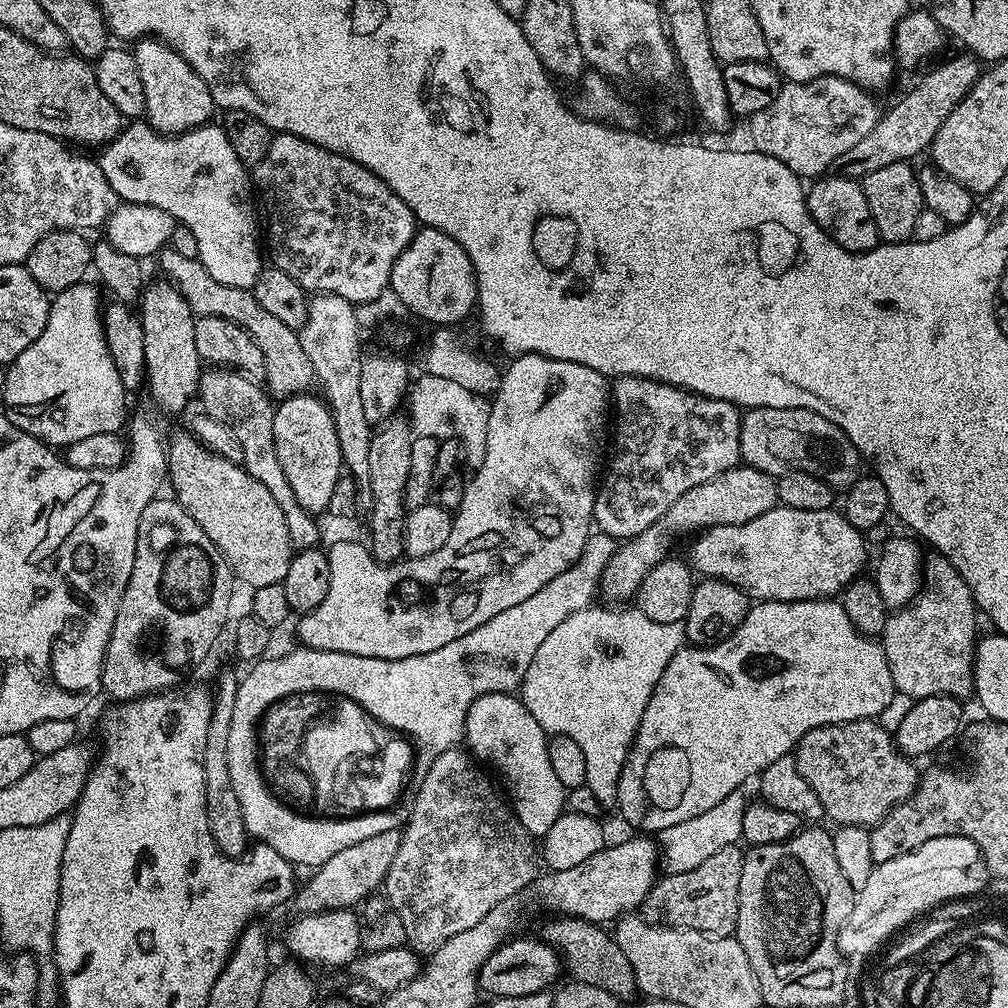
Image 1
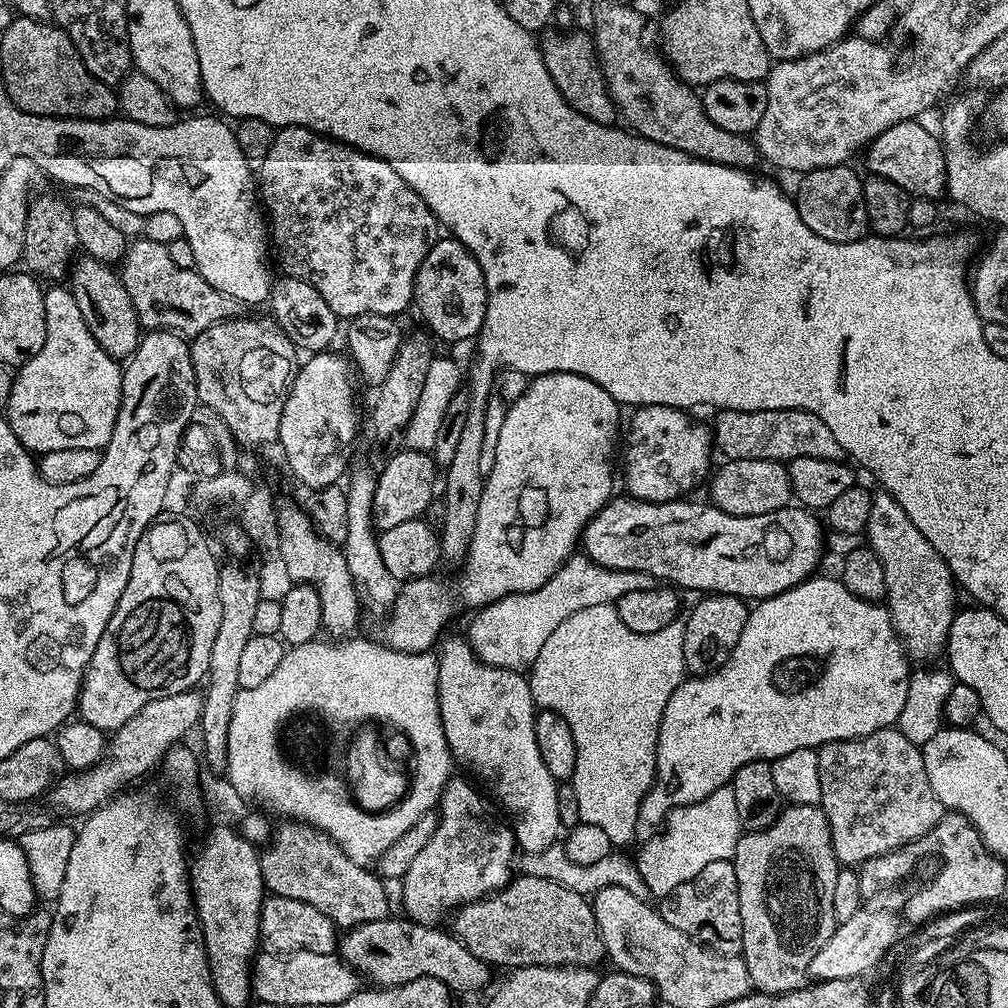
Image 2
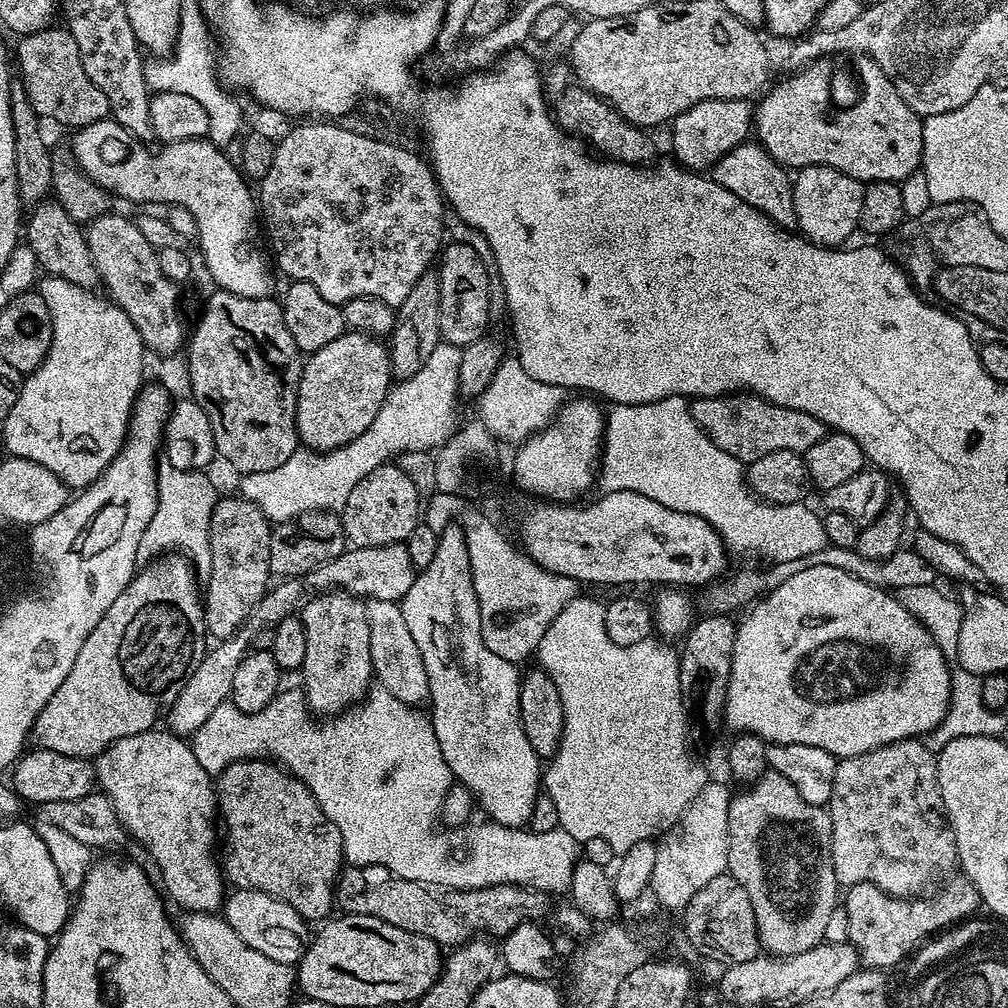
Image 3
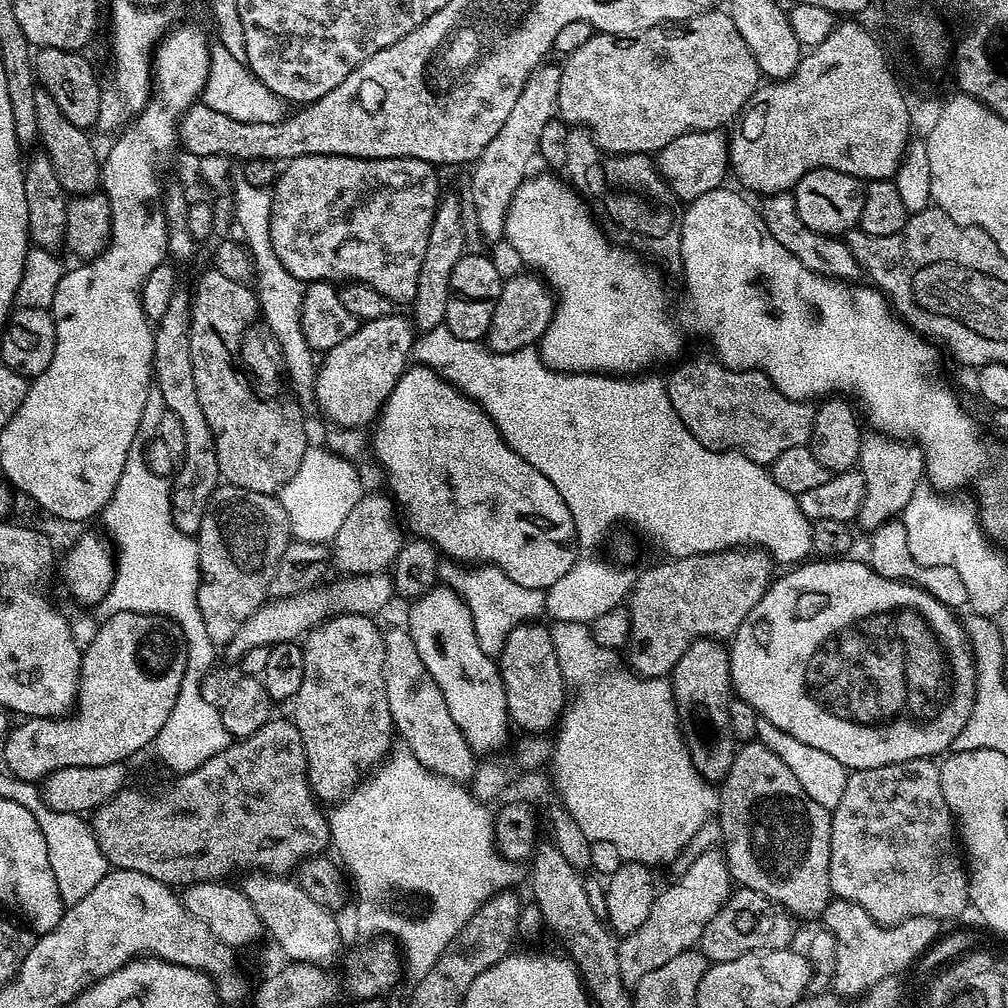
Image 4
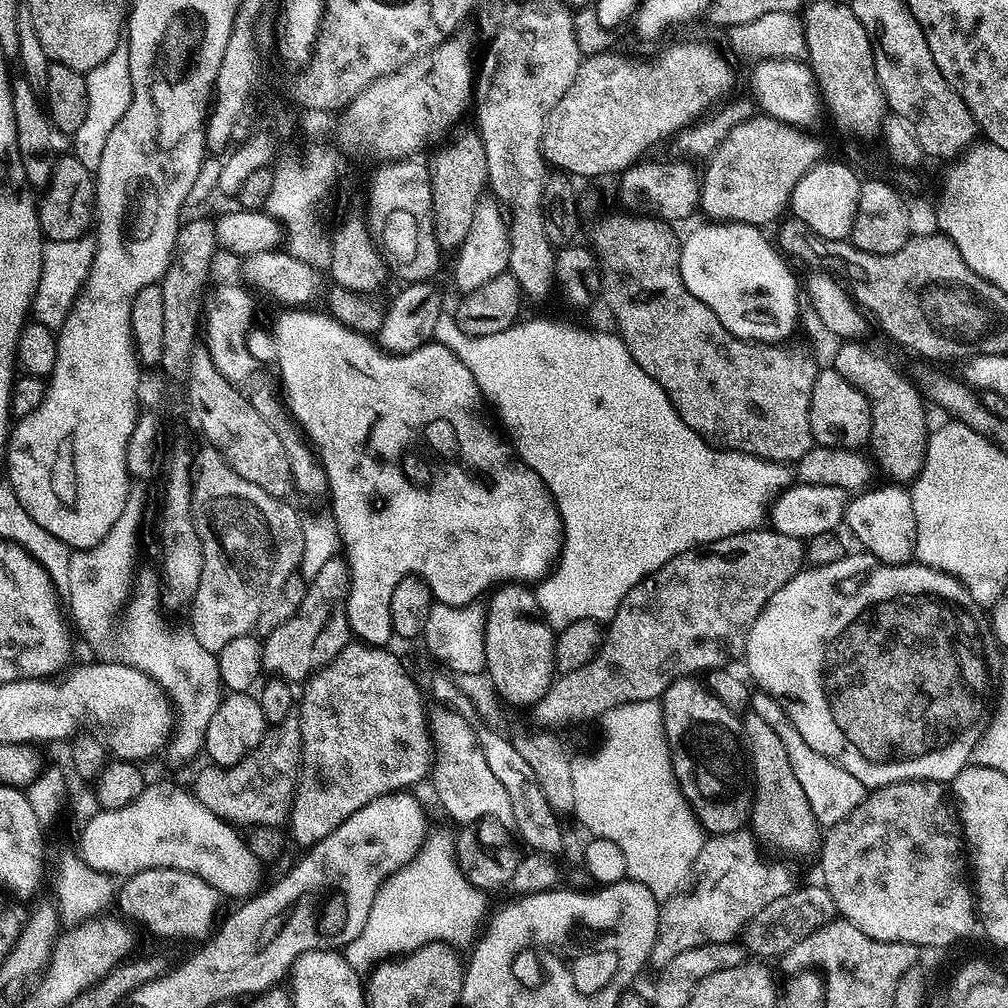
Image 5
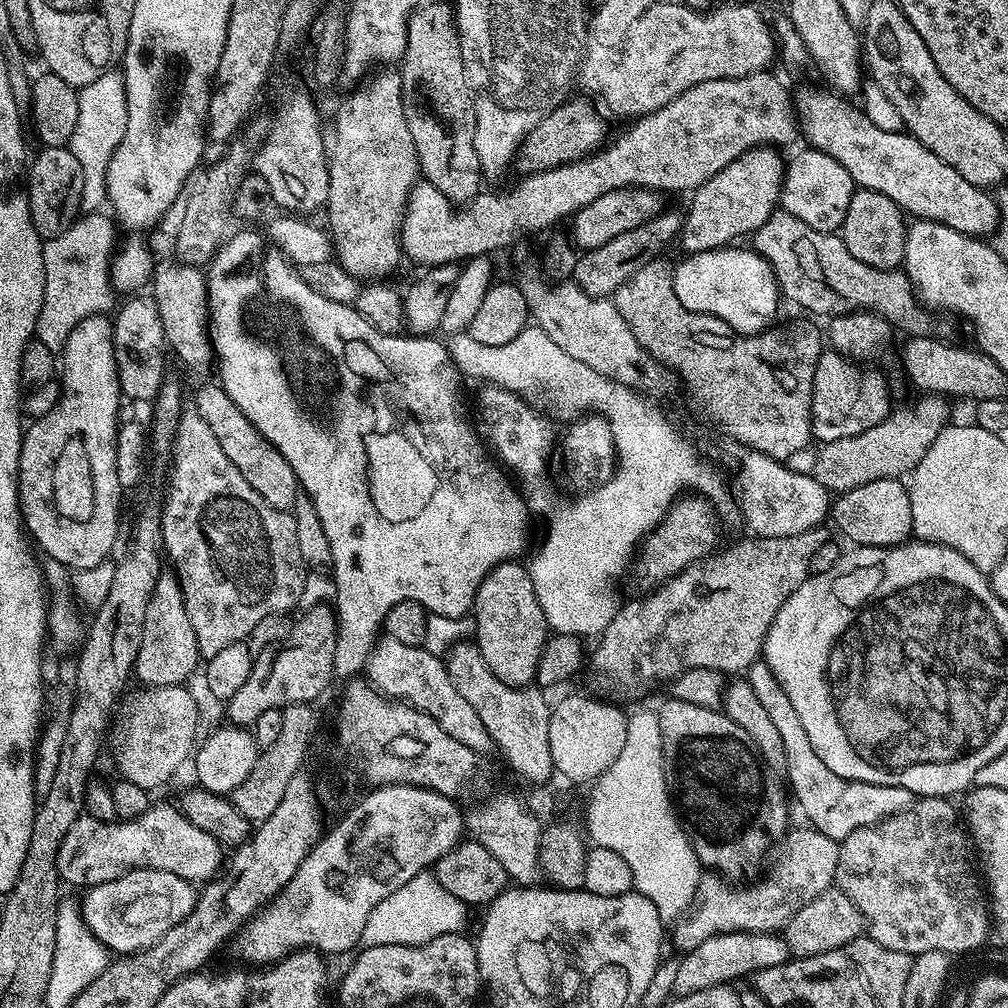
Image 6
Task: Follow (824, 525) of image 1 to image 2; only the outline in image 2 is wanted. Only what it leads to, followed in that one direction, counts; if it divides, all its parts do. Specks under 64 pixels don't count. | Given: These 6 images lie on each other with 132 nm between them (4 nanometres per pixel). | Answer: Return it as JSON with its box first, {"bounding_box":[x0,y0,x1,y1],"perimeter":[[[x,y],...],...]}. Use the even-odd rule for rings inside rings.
{"bounding_box":[583,494,826,602],"perimeter":[[[628,494],[621,495],[609,500],[608,505],[584,527],[583,555],[603,568],[648,572],[657,581],[677,584],[672,585],[677,589],[693,588],[700,592],[696,594],[738,596],[745,602],[769,600],[809,579],[819,569],[816,567],[820,564],[820,555],[826,552],[825,529],[822,524],[820,529],[819,522],[812,517],[815,515],[803,506],[789,506],[770,514],[735,516],[726,514],[711,502],[699,504],[696,500],[688,500],[692,498],[651,504],[634,500]]]}

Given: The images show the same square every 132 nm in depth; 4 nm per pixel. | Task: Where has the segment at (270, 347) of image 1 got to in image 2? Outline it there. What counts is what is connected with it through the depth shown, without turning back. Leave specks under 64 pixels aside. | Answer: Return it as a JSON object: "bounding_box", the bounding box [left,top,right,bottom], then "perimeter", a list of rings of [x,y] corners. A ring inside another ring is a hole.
{"bounding_box":[118,238,242,338],"perimeter":[[[147,238],[133,239],[118,265],[118,275],[126,286],[126,294],[130,294],[130,302],[134,302],[134,310],[144,330],[163,330],[194,338],[212,324],[235,320],[241,315],[242,305],[238,298],[214,290],[195,268],[174,266],[167,244]]]}

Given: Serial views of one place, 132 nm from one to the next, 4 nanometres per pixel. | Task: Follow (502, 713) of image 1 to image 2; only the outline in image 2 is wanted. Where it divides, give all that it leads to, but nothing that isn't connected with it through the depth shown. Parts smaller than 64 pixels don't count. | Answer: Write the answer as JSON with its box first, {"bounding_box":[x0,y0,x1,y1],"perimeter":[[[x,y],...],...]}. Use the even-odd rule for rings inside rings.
{"bounding_box":[438,635,562,854],"perimeter":[[[463,635],[447,636],[438,644],[438,702],[442,730],[452,751],[452,759],[459,767],[461,764],[466,771],[473,772],[477,776],[475,779],[489,793],[492,791],[500,799],[501,806],[512,815],[510,827],[516,834],[516,846],[521,853],[535,854],[546,850],[562,836],[560,792],[556,789],[559,788],[557,780],[542,762],[542,754],[538,754],[538,742],[534,738],[538,709],[532,701],[528,677],[524,672],[483,664]]]}

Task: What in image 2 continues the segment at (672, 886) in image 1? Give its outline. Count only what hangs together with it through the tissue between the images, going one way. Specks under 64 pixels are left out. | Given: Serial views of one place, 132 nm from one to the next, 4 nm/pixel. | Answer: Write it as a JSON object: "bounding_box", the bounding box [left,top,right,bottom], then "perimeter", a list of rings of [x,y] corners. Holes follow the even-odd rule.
{"bounding_box":[658,860,742,956],"perimeter":[[[731,860],[710,862],[690,882],[682,882],[668,896],[659,901],[658,911],[670,926],[689,934],[700,934],[703,928],[712,928],[711,947],[717,952],[725,952],[728,956],[740,956],[742,953],[742,910],[738,910],[738,878]]]}

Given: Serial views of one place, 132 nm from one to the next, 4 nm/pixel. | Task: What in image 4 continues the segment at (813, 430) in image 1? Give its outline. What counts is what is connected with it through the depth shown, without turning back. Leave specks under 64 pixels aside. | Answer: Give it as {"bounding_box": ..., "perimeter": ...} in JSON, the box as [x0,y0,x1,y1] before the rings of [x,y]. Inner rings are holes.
{"bounding_box":[666,356,816,466],"perimeter":[[[696,356],[685,364],[677,363],[677,368],[666,376],[668,397],[670,406],[674,406],[674,414],[682,418],[682,426],[686,426],[686,430],[690,430],[690,434],[694,434],[702,446],[713,448],[716,452],[740,452],[755,464],[770,466],[778,454],[783,454],[785,450],[807,445],[816,417],[816,408],[809,401],[786,398],[786,394],[772,385],[765,372],[727,368],[719,360],[708,356]]]}

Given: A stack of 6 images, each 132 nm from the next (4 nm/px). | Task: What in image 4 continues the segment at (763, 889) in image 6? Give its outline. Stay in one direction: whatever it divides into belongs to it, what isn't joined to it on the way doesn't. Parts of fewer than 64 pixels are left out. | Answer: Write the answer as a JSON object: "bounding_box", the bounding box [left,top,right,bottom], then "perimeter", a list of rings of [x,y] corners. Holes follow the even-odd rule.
{"bounding_box":[619,850,734,986],"perimeter":[[[709,850],[699,853],[695,859],[696,861],[681,874],[677,884],[670,885],[665,892],[664,889],[657,891],[656,901],[654,906],[650,906],[650,914],[646,917],[646,922],[642,922],[642,926],[638,926],[636,932],[627,933],[619,941],[620,981],[623,984],[634,986],[638,982],[642,982],[642,978],[646,978],[646,974],[650,974],[650,970],[658,970],[658,966],[670,962],[670,958],[678,958],[678,954],[693,951],[699,945],[710,918],[714,918],[714,914],[718,914],[720,907],[732,895],[734,881],[728,872],[728,861],[725,860],[723,851]]]}

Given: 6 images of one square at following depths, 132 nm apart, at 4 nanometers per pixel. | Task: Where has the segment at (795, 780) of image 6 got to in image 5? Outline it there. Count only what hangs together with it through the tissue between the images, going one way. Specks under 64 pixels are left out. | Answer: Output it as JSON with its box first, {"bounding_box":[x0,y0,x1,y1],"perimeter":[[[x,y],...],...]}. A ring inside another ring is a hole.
{"bounding_box":[750,691,866,829],"perimeter":[[[753,691],[750,712],[751,715],[764,719],[774,729],[774,734],[778,734],[783,748],[786,749],[786,758],[790,758],[790,766],[794,769],[794,775],[798,778],[802,791],[806,793],[806,802],[810,802],[810,810],[814,810],[814,818],[821,829],[833,828],[863,802],[866,795],[864,784],[858,782],[854,774],[842,770],[838,762],[818,754],[818,750],[813,750],[802,738],[802,734],[794,730],[794,722],[790,722],[786,710],[782,710],[778,700],[765,692]]]}

